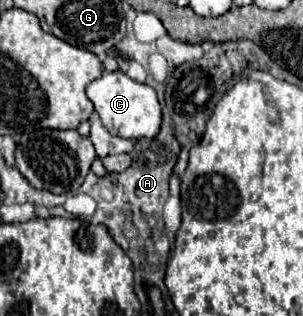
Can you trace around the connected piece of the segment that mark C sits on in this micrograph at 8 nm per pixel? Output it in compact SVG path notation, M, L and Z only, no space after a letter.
M103 72L101 78L93 80L87 86L87 96L95 106L95 112L99 114L103 126L119 138L155 138L161 128L161 106L157 100L157 94L151 86L131 80L123 72Z

